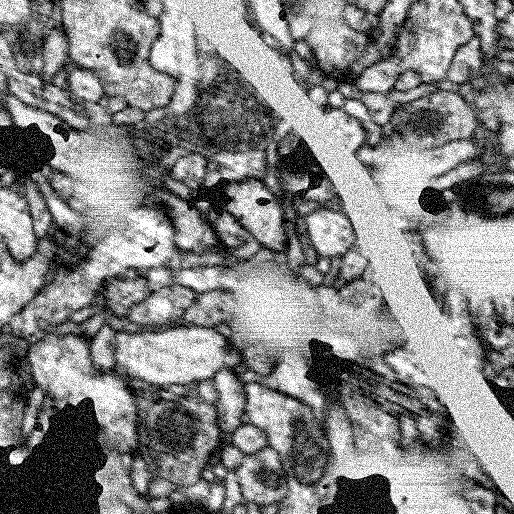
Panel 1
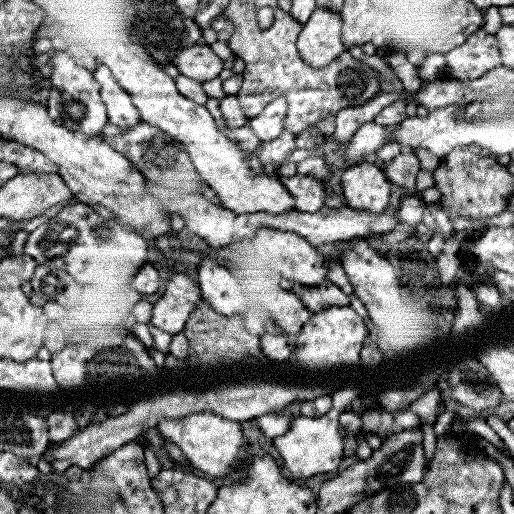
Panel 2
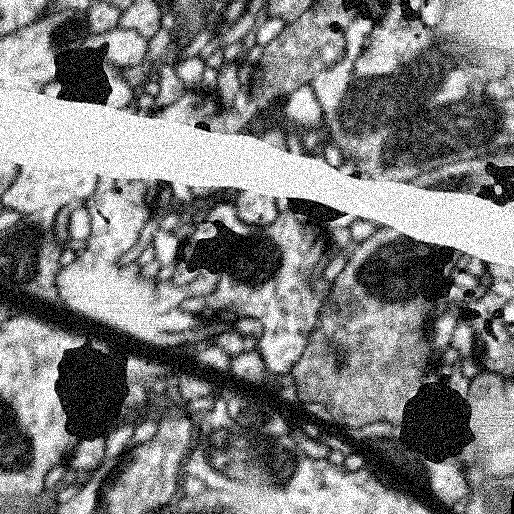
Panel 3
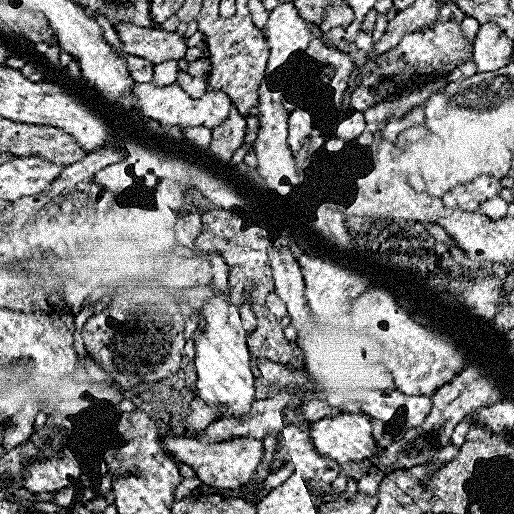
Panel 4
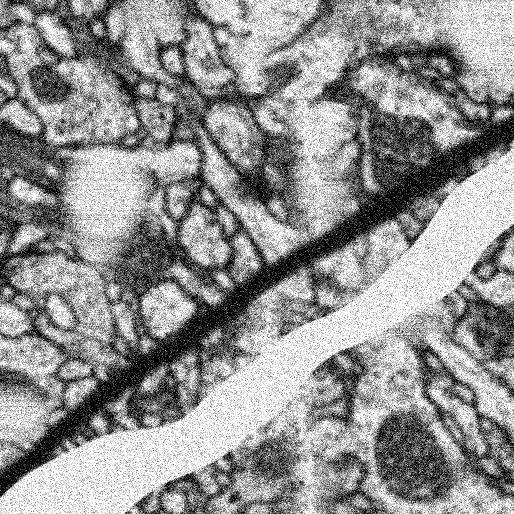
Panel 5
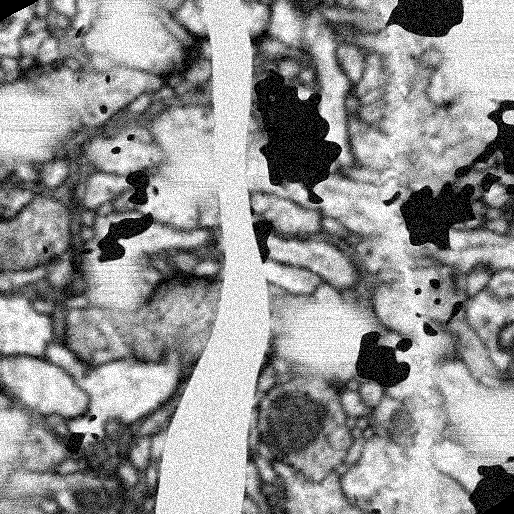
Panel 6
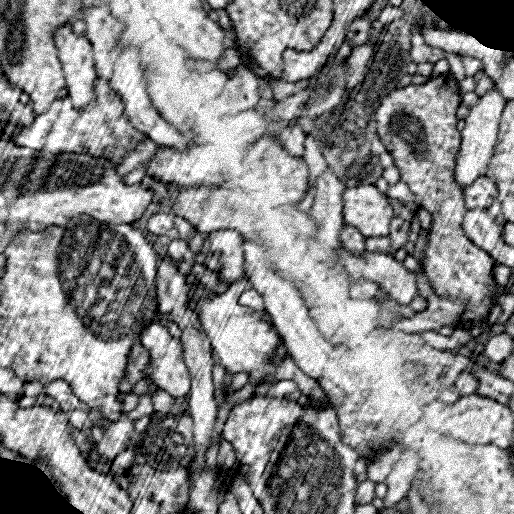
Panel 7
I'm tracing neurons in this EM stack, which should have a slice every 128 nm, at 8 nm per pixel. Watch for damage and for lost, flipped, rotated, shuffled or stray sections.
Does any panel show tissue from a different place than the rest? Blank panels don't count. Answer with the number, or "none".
3

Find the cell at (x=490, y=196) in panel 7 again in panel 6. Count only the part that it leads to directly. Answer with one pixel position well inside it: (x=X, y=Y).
(x=351, y=63)

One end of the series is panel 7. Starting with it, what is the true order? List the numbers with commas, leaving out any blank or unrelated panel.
7, 5, 1, 4, 2, 6

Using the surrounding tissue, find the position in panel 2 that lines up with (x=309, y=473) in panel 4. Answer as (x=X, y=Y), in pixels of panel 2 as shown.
(x=292, y=493)

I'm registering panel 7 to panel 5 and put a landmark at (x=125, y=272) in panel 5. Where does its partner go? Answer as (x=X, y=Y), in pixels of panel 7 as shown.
(x=370, y=159)

